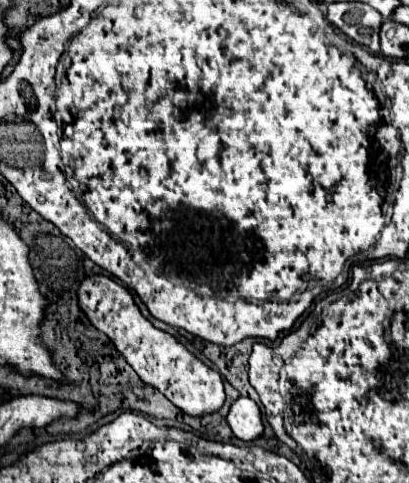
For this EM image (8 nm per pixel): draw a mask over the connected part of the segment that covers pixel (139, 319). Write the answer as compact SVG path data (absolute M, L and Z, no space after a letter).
M91 274L85 276L85 280L77 288L77 304L89 318L89 322L115 344L115 348L123 354L123 358L131 364L139 378L145 384L157 388L179 410L199 418L221 410L221 406L225 404L225 390L224 378L219 371L207 368L171 334L153 328L153 324L143 318L129 288L103 274Z

